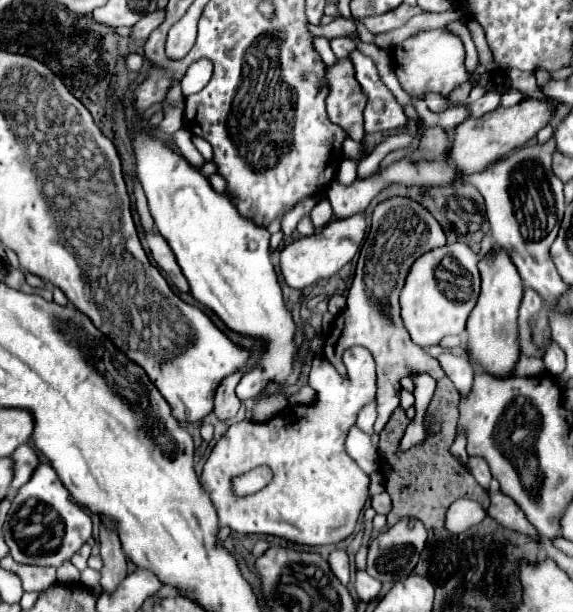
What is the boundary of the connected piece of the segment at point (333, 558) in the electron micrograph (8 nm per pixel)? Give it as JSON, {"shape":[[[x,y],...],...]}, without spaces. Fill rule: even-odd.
{"shape":[[[333,550],[331,554],[329,554],[329,558],[327,558],[327,562],[329,562],[329,566],[331,566],[331,572],[339,578],[339,582],[343,584],[343,586],[347,586],[347,582],[349,582],[349,558],[347,558],[347,554],[345,554],[345,550]]]}

